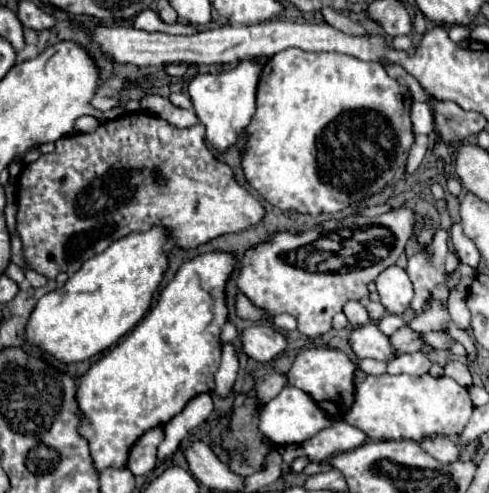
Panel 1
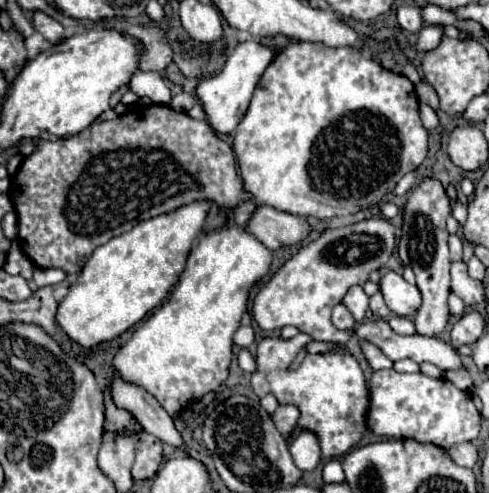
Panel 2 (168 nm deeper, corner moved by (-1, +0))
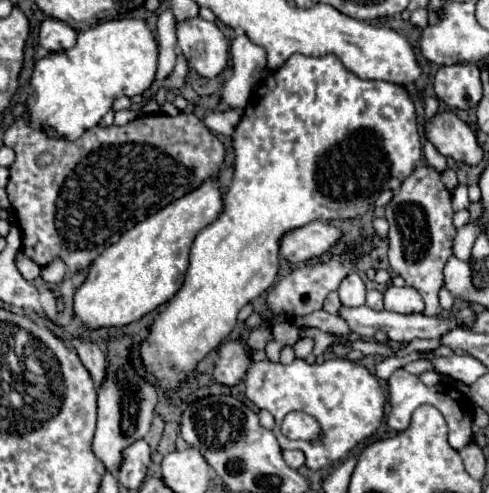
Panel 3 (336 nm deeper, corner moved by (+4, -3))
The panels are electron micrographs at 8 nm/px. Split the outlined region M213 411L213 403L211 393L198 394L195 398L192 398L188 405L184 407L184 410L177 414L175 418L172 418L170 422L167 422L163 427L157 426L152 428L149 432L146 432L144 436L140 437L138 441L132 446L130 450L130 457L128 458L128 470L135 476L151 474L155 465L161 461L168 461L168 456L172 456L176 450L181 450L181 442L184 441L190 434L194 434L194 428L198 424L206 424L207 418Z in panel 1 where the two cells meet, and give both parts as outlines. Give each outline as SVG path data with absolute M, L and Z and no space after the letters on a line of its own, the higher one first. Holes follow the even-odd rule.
M211 393L198 394L192 398L184 410L172 418L163 426L165 430L164 441L157 448L158 462L168 461L168 456L172 456L176 450L181 450L181 442L190 434L194 434L194 428L198 424L206 424L207 418L213 411Z
M157 426L146 432L132 446L130 457L128 458L128 470L135 476L151 474L158 463L157 448L164 441L165 430Z

